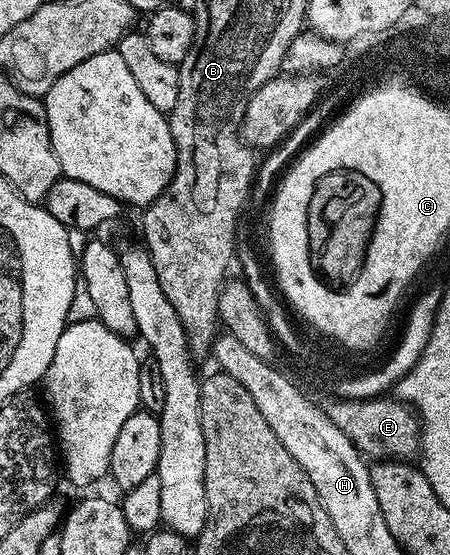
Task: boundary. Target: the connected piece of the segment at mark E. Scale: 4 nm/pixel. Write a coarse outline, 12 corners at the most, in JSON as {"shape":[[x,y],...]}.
{"shape":[[382,395],[324,411],[366,458],[409,459],[413,406]]}

